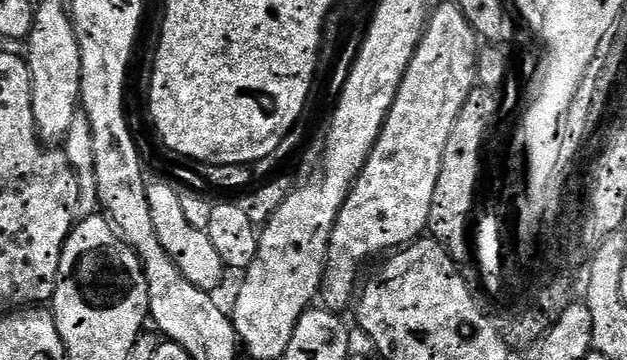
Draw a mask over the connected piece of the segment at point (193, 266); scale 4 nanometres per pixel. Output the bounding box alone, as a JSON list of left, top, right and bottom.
[148,183,226,293]

